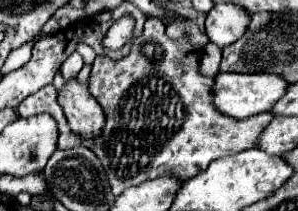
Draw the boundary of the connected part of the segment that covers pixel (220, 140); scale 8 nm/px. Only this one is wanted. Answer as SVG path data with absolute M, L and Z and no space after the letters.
M153 24L153 26L145 26L143 36L133 40L133 48L127 58L115 62L115 60L109 60L107 56L97 56L89 76L89 92L103 106L107 124L101 136L93 142L81 140L71 132L63 110L57 102L58 92L53 84L41 88L33 96L27 96L17 110L21 116L33 116L41 112L49 112L51 116L55 116L55 120L59 122L59 142L57 142L59 150L75 148L75 146L91 148L109 174L113 194L121 194L131 186L137 186L145 180L153 180L167 172L173 172L183 180L189 180L199 172L203 172L209 166L209 162L213 162L215 158L237 154L255 146L265 126L275 118L273 112L263 112L257 116L249 116L249 120L233 120L231 116L217 112L213 104L213 80L199 72L201 50L203 48L199 44L193 44L189 38L179 38L179 40L167 38L165 24L161 26Z

